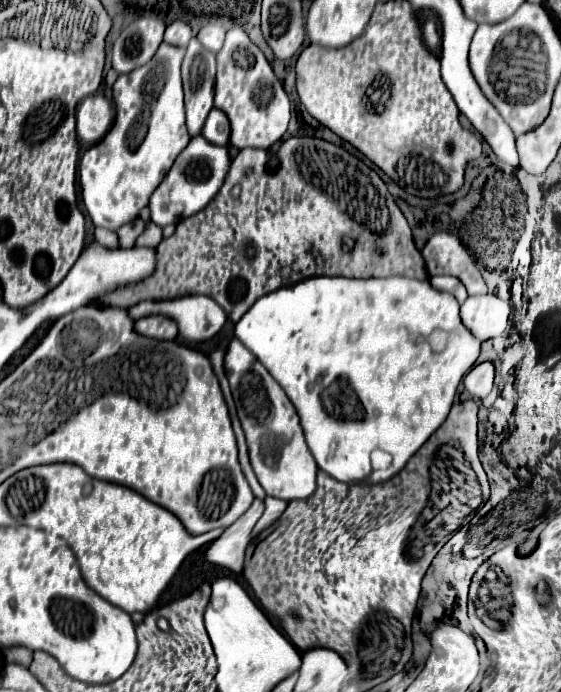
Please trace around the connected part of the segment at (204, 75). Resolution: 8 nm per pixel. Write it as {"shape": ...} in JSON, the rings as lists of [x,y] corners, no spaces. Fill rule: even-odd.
{"shape":[[[192,38],[186,48],[186,58],[182,62],[182,82],[184,82],[184,102],[186,102],[186,126],[190,136],[198,136],[200,130],[204,128],[204,118],[208,118],[210,110],[214,108],[212,90],[216,84],[216,56],[204,50],[204,46],[200,46],[196,38]]]}

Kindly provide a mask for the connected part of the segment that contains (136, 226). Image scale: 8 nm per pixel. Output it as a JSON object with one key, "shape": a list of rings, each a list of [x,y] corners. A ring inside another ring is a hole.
{"shape":[[[136,218],[128,224],[124,224],[120,230],[118,230],[118,240],[120,240],[120,248],[132,248],[134,246],[134,240],[146,230],[146,222],[142,218]]]}

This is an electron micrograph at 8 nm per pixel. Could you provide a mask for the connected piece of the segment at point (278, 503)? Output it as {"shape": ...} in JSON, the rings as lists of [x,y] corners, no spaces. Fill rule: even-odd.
{"shape":[[[266,496],[266,510],[264,510],[264,514],[262,514],[262,518],[256,522],[256,526],[254,526],[254,532],[256,532],[256,536],[262,532],[262,530],[266,530],[266,528],[270,528],[280,516],[282,516],[282,512],[286,510],[286,502],[284,500],[280,500],[280,498],[272,498],[272,496]]]}

